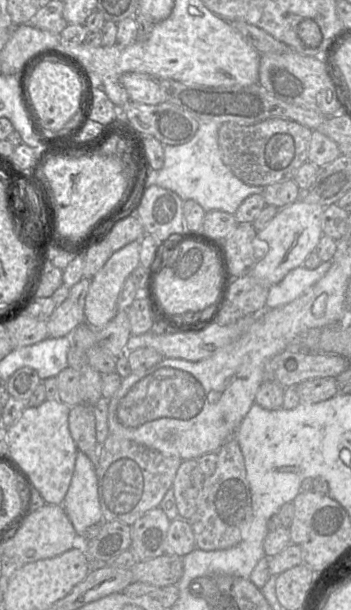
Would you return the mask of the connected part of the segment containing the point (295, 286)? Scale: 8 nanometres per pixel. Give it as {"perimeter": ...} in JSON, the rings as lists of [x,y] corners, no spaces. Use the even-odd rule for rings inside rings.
{"perimeter":[[[324,261],[315,269],[307,269],[304,266],[292,269],[280,282],[269,287],[266,308],[276,308],[295,300],[319,281],[331,265],[332,261]]]}

